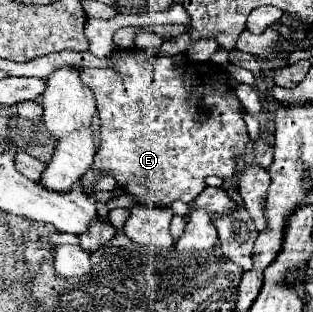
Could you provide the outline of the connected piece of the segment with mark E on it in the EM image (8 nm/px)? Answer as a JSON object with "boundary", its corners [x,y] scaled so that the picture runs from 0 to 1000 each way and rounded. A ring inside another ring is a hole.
{"boundary":[[[425,157],[387,163],[380,183],[361,189],[367,215],[259,228],[265,266],[310,311],[323,381],[323,465],[297,535],[329,554],[355,554],[374,574],[374,593],[399,619],[425,625],[450,657],[540,663],[565,638],[610,651],[661,599],[655,567],[693,561],[706,574],[738,574],[751,561],[757,516],[802,452],[751,285],[693,266],[674,215],[636,215],[610,196],[591,202],[597,208],[559,215],[553,183],[470,189],[444,157]],[[629,356],[674,356],[674,375],[629,394],[617,375]]]}

